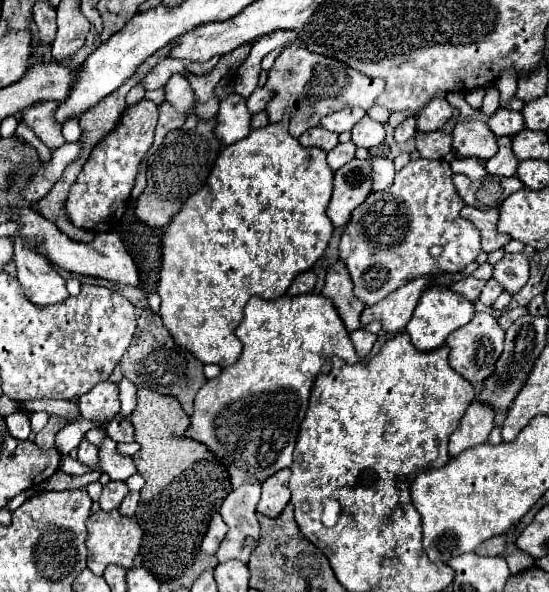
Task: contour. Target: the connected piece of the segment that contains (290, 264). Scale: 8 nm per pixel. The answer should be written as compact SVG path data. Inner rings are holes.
M285 116L281 122L251 130L247 138L225 146L207 184L183 202L183 210L161 232L159 316L175 342L195 354L203 364L217 364L221 368L235 364L243 350L235 328L243 320L247 300L251 296L265 300L283 296L293 278L309 270L331 240L333 224L325 210L333 190L333 172L325 160L327 152L321 148L303 148L289 134L287 126Z

